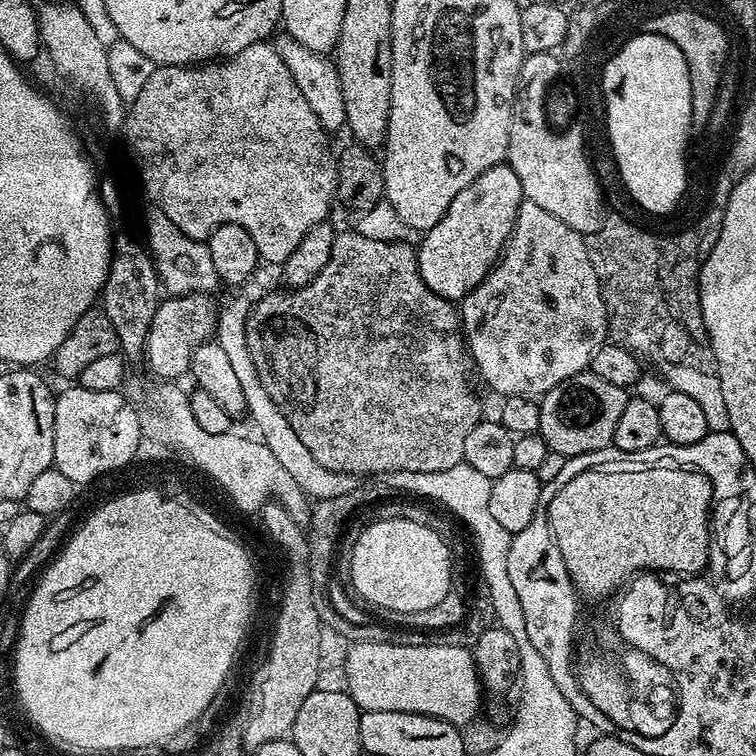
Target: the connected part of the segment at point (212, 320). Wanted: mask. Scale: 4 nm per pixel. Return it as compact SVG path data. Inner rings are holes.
M209 293L171 296L163 299L150 324L144 344L144 362L157 379L175 381L191 369L192 356L198 346L207 343L215 333L218 306Z

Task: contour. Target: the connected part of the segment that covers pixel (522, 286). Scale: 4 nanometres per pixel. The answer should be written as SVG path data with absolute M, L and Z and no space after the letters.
M525 199L520 203L520 209L516 215L516 225L512 228L512 235L509 236L500 259L492 267L492 272L486 274L484 281L469 296L459 301L458 311L462 331L468 346L468 355L472 357L475 371L497 392L497 397L500 398L505 396L543 398L551 388L566 382L566 378L585 371L592 363L592 355L600 348L601 344L609 339L608 311L603 304L602 294L600 293L599 276L592 264L589 241L581 236L579 232L570 230L570 226L566 226L566 222L554 218L554 214L550 214L550 210L542 210L542 206L538 206L538 202L530 202Z

